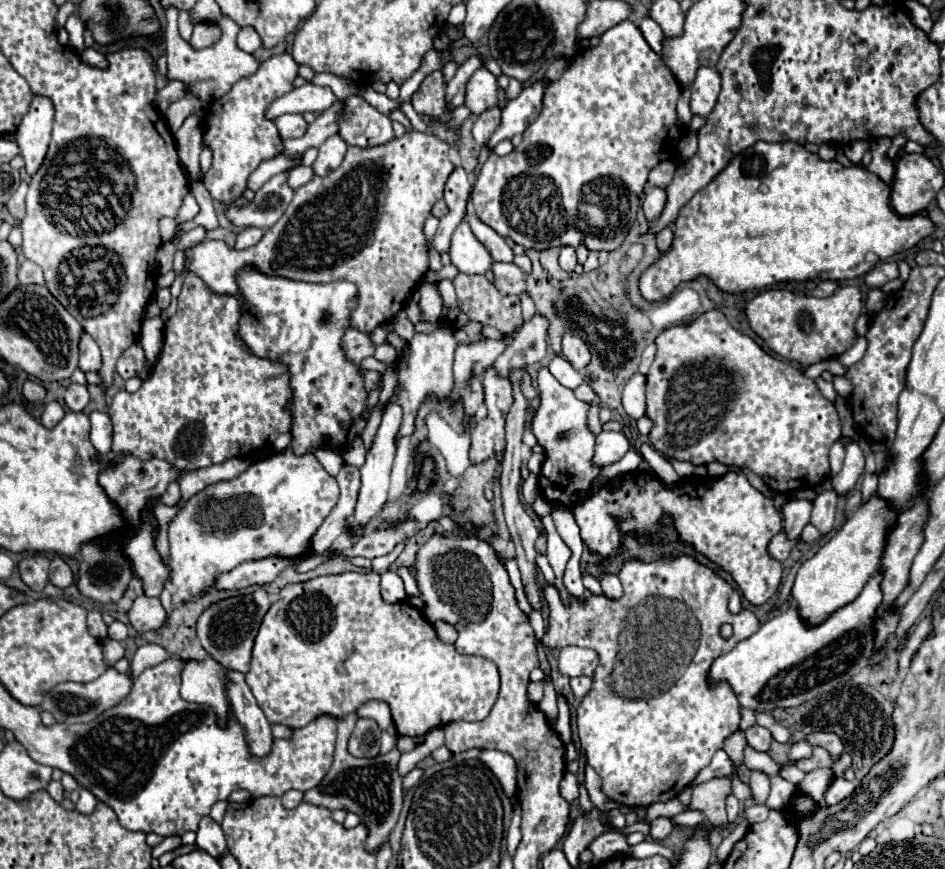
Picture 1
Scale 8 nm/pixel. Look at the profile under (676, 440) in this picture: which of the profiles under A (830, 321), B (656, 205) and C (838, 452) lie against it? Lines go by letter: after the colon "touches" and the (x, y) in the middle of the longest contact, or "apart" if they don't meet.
A: touches (789, 361)
B: apart
C: touches (828, 455)

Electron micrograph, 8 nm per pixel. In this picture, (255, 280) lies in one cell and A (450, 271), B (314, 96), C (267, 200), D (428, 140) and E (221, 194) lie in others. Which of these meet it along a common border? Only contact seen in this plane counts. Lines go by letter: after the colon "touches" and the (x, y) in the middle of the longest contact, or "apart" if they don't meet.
A: apart
B: apart
C: apart
D: touches (299, 280)
E: apart

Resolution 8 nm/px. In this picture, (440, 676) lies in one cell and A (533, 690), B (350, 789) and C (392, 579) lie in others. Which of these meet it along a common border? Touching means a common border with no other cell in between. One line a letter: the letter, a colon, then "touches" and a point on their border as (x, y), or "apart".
A: apart
B: touches (346, 715)
C: touches (382, 594)

